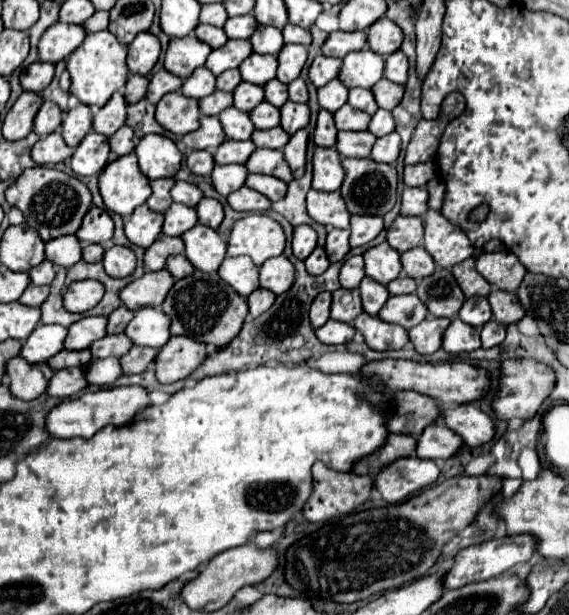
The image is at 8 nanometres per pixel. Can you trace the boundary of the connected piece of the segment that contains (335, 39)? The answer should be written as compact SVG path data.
M335 31L323 45L323 55L343 59L351 51L361 51L367 47L367 33L365 31Z

